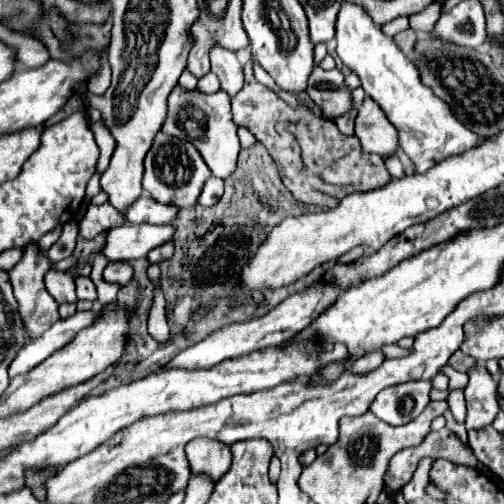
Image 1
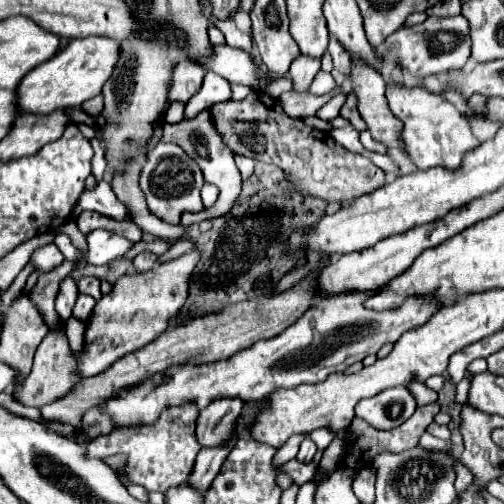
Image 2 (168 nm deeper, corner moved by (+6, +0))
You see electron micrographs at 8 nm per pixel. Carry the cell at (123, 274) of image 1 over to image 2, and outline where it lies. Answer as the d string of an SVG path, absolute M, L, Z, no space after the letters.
M82 276L82 278L78 280L78 290L80 290L82 294L92 296L94 300L100 300L100 280L98 280L98 278Z

